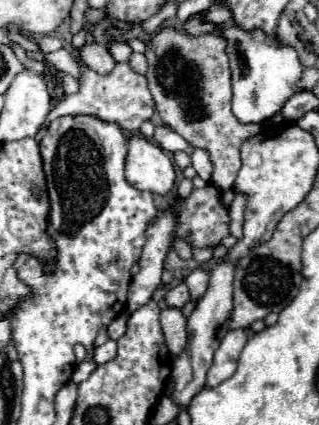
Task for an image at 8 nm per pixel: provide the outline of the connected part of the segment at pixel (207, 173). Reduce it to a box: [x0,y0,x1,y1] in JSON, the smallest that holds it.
[191,148,213,182]

